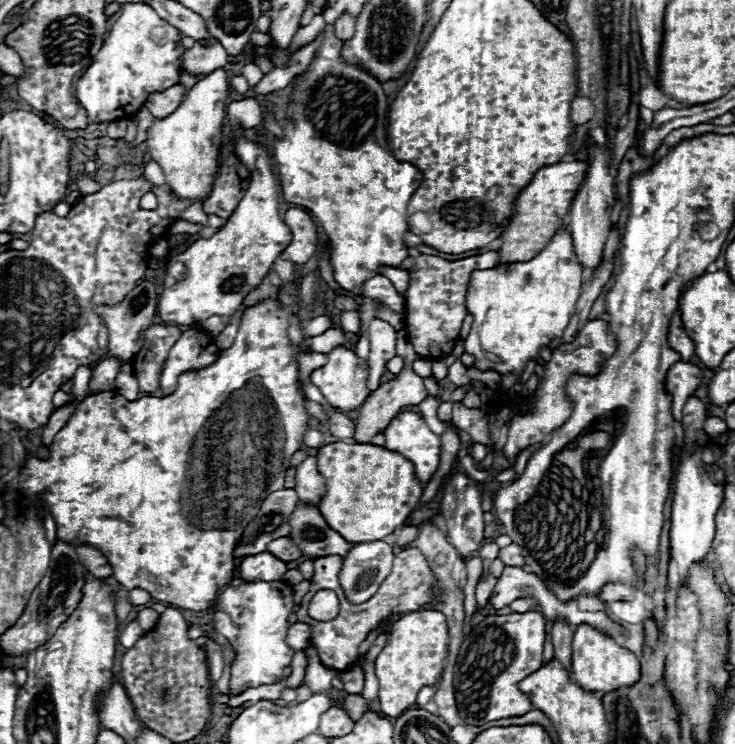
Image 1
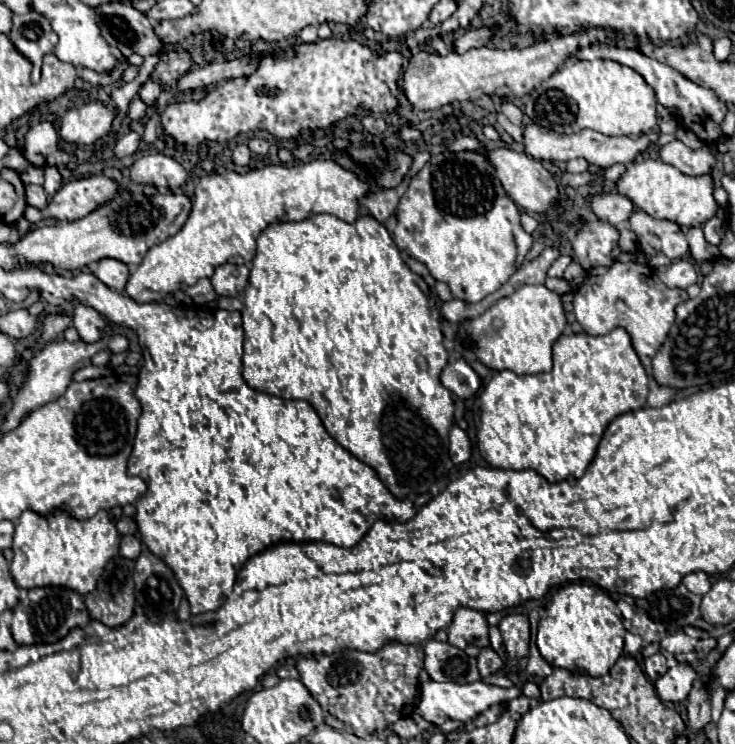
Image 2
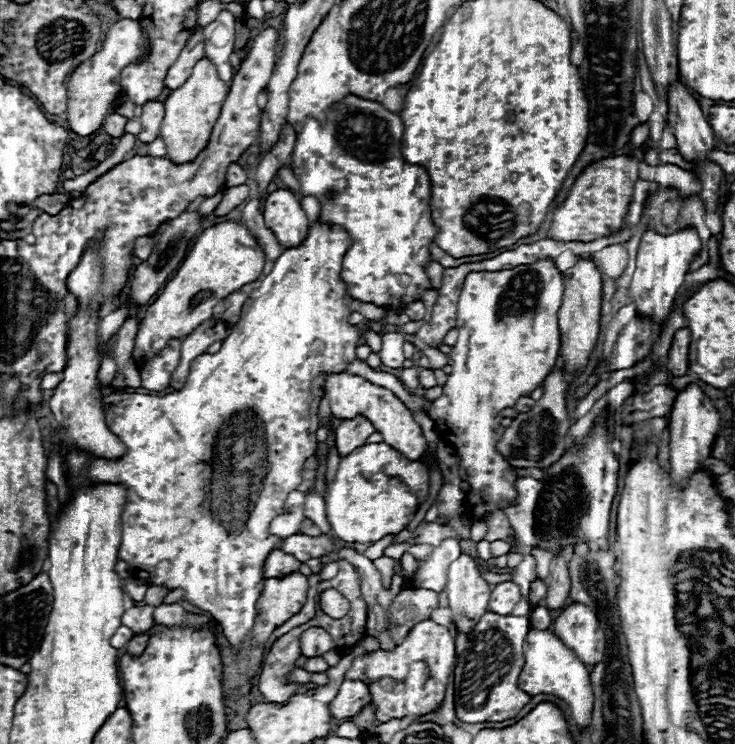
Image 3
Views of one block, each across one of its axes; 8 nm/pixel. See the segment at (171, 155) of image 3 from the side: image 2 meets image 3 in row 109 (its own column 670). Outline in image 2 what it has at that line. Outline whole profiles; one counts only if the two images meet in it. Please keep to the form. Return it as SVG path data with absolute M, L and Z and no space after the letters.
M642 158L638 162L628 164L626 172L616 182L616 190L624 198L632 200L637 210L646 212L652 218L664 218L676 222L682 228L702 226L718 210L712 196L712 176L686 176L674 166L652 158Z

